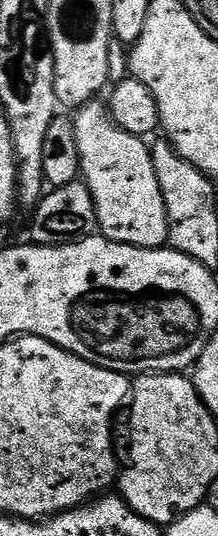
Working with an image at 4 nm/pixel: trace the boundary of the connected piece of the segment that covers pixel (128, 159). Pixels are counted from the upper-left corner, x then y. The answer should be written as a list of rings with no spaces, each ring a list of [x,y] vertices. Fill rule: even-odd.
[[[101,101],[85,104],[72,116],[72,121],[81,162],[80,178],[89,187],[91,197],[95,201],[100,234],[112,243],[132,247],[166,246],[169,242],[167,209],[163,205],[163,193],[159,189],[159,177],[155,173],[150,144],[142,136],[127,133],[127,129],[120,127],[110,115],[108,106]]]

